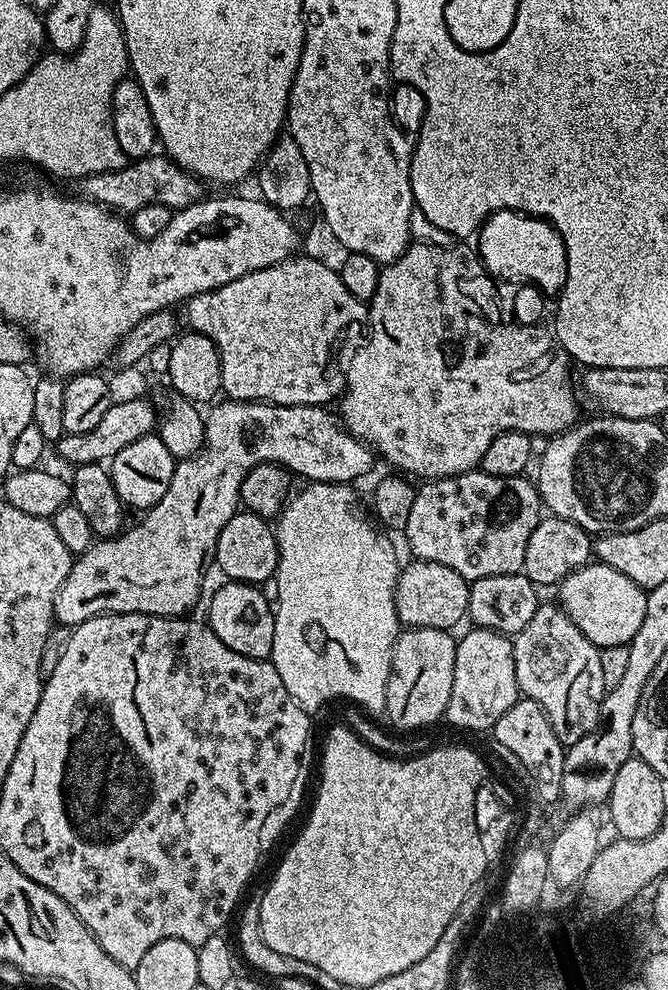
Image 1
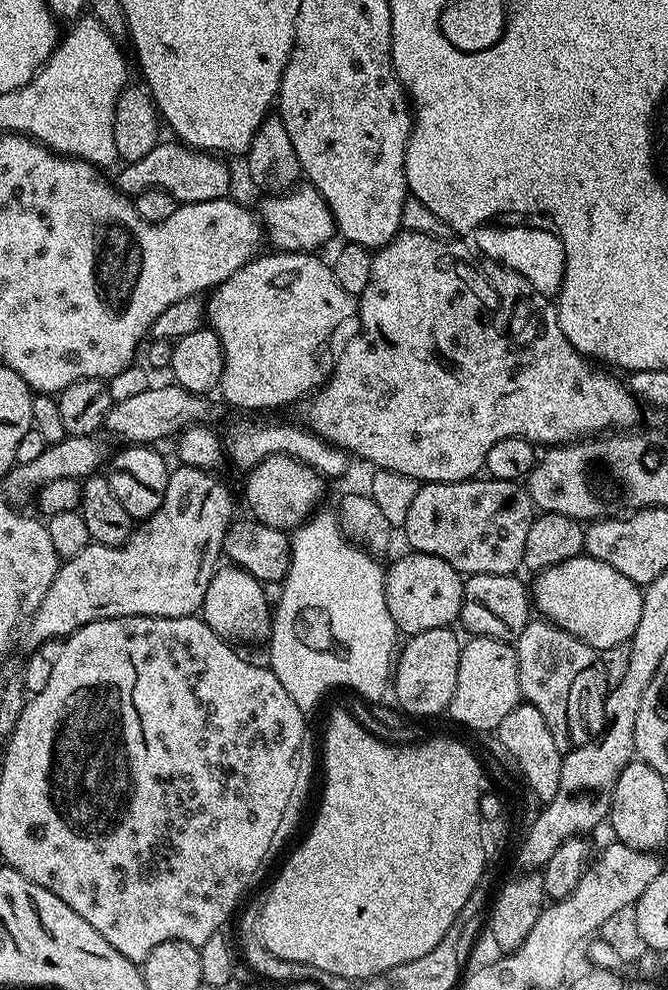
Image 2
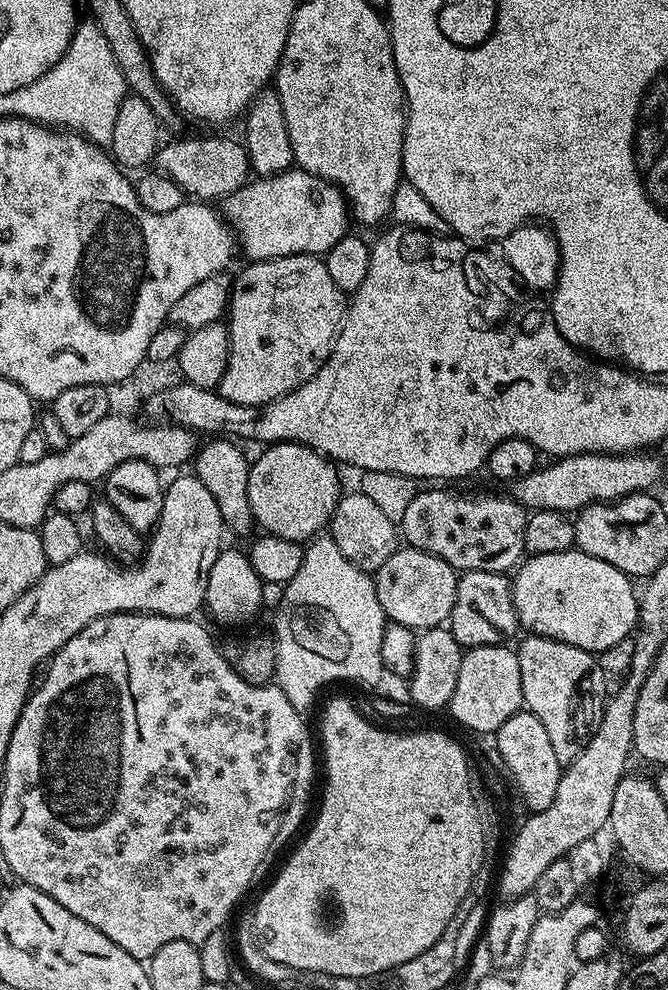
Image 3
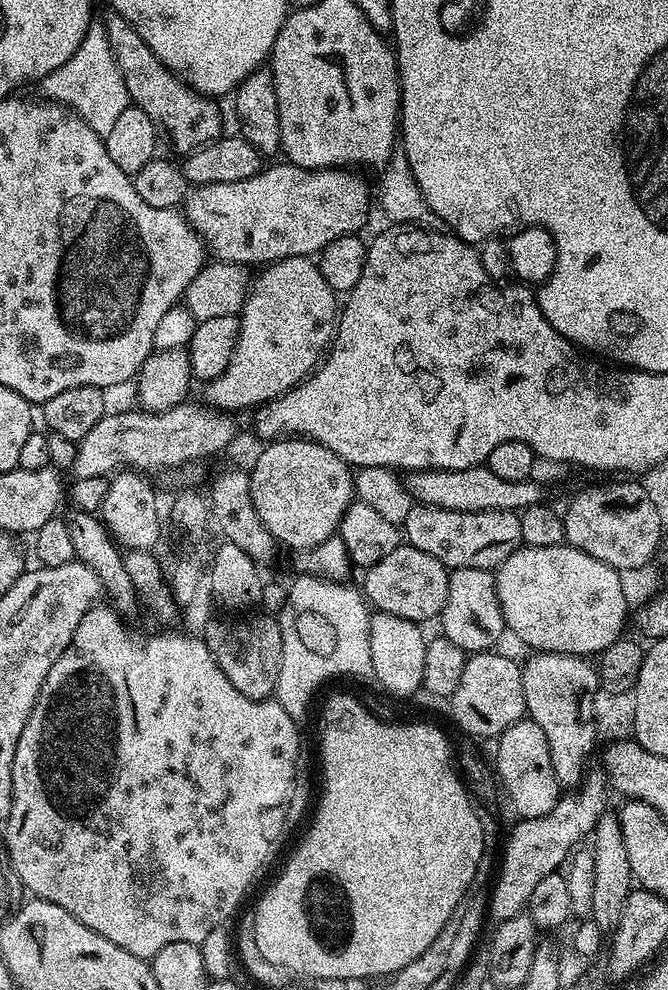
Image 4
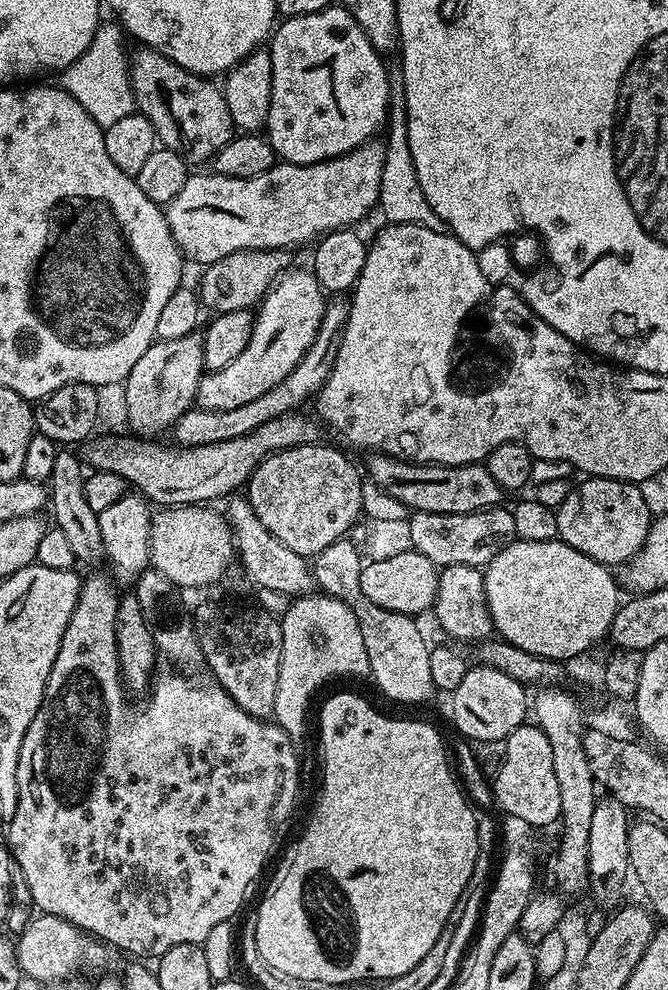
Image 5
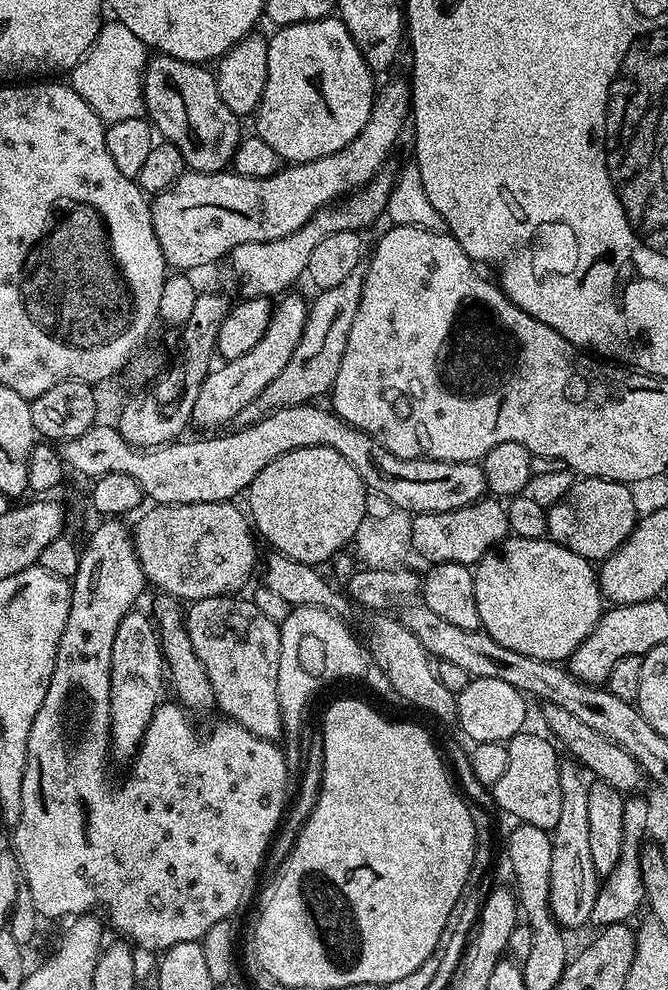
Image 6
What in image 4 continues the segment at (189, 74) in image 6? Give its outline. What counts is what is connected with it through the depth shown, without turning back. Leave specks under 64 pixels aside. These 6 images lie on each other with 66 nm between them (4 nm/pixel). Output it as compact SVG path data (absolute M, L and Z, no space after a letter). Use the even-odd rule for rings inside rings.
M109 14L102 20L106 38L110 38L110 50L118 70L124 73L128 99L137 108L141 108L154 122L157 133L164 136L180 151L180 154L197 152L202 146L213 144L220 139L224 120L220 117L220 108L215 99L195 92L187 80L175 76L160 59L153 54L144 39L122 19Z

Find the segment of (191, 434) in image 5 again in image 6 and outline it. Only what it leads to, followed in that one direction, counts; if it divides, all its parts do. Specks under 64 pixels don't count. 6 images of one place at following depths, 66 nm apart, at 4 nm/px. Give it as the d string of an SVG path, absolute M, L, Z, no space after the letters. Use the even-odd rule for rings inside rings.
M357 270L350 274L350 278L346 278L346 282L315 293L316 301L311 301L304 333L286 370L282 370L282 374L278 374L278 378L274 378L274 382L270 382L270 386L266 386L266 390L262 390L254 402L250 402L250 406L238 410L234 421L237 429L248 428L251 424L265 420L277 408L310 404L319 401L319 396L327 397L331 393L332 383L336 380L338 366L350 338L350 328L354 326L354 316L358 314L364 275L363 271Z

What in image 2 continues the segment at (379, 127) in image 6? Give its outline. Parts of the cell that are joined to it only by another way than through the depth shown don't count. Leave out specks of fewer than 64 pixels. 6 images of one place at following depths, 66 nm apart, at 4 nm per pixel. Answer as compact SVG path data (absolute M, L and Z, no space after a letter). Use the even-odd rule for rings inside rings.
M301 182L289 192L283 194L268 194L263 197L258 215L266 233L267 243L273 244L273 249L281 252L315 253L336 232L336 223L332 217L326 198L313 184Z

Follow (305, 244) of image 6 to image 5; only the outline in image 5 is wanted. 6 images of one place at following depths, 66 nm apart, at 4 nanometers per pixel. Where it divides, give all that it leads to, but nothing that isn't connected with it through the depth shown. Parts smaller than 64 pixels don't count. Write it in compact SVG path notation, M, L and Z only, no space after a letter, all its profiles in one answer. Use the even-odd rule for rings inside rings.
M282 248L270 250L246 250L226 254L218 262L207 265L203 269L204 277L198 283L198 295L201 305L209 308L209 313L219 314L230 310L252 310L264 299L272 285L293 267L293 253Z

